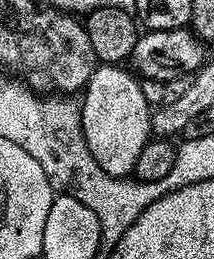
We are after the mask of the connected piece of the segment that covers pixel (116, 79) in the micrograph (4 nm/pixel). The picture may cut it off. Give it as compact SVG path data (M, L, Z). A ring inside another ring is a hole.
M99 64L87 82L79 106L83 137L95 161L105 174L120 178L130 177L135 170L135 163L131 161L131 130L151 124L153 111L153 104L143 93L144 85L134 71L125 69L117 64Z

